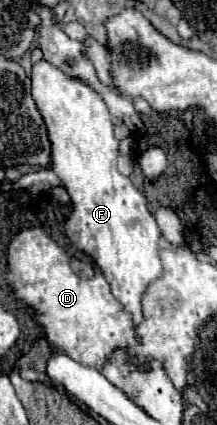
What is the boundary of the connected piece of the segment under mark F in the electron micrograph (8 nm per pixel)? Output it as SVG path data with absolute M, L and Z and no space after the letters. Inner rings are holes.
M40 59L32 65L32 97L44 117L44 123L48 127L48 137L52 143L52 171L62 179L66 191L72 197L74 211L64 223L66 237L74 243L76 249L82 249L88 253L100 271L106 275L108 283L112 285L114 297L134 315L134 321L142 321L142 293L146 287L156 281L162 275L162 265L158 257L160 249L160 229L156 219L146 207L146 197L142 191L138 191L128 177L124 177L116 169L118 159L118 141L114 137L114 123L112 115L98 91L84 83L82 79L74 79L66 75L64 71L58 71L52 63L46 59Z

